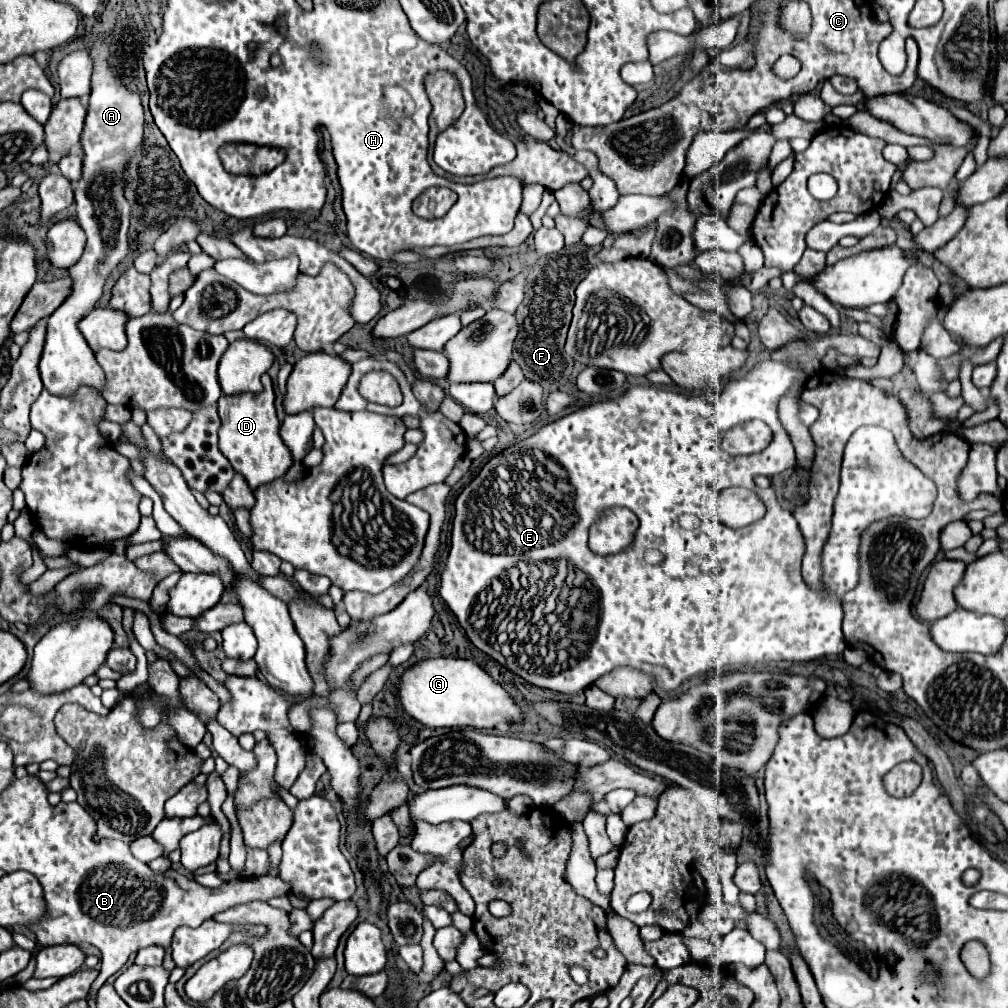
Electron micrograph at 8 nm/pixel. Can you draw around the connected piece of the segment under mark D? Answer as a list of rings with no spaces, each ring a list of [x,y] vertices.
[[[268,374],[262,376],[262,384],[264,384],[264,392],[260,394],[242,392],[242,394],[232,394],[232,396],[222,396],[218,400],[218,414],[222,420],[222,426],[218,430],[220,452],[230,460],[232,468],[246,478],[252,490],[276,478],[282,478],[286,470],[294,464],[292,452],[288,450],[288,446],[282,444],[280,432],[278,432],[280,422],[276,416],[274,390],[272,390],[272,380]]]

